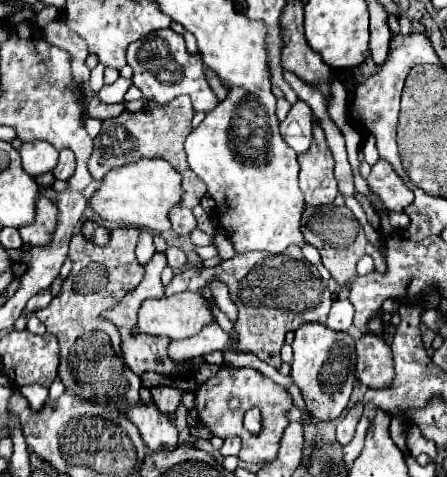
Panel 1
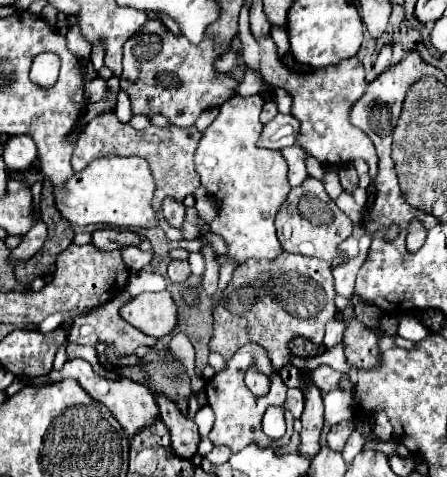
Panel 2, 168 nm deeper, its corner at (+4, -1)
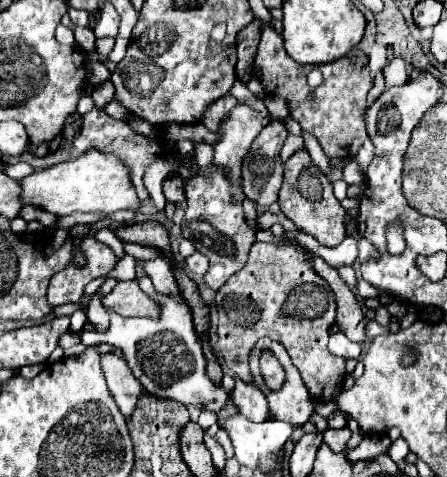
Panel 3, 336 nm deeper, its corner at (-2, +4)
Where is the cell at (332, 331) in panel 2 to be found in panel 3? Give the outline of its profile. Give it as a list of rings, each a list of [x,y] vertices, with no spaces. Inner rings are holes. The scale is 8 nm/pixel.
[[[332,332],[330,334],[330,344],[328,344],[330,352],[336,354],[336,356],[342,356],[342,358],[360,358],[362,354],[362,346],[348,340],[342,332]]]

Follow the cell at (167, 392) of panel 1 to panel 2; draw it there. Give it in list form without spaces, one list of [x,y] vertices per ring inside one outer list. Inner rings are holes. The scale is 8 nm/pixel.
[[[158,395],[158,407],[160,407],[160,419],[166,423],[166,427],[170,429],[170,445],[172,445],[172,451],[178,455],[178,457],[184,457],[184,459],[192,459],[198,451],[198,443],[200,443],[200,433],[198,433],[198,427],[192,419],[184,417],[180,413],[180,409],[176,409],[174,403],[170,403],[166,397]]]

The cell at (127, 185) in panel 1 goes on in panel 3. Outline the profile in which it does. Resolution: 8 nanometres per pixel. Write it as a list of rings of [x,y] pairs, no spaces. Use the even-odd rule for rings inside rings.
[[[88,150],[78,160],[62,162],[46,170],[34,172],[32,176],[20,180],[24,204],[40,206],[56,216],[68,216],[72,212],[104,212],[106,216],[118,210],[140,210],[140,200],[136,196],[130,166],[112,152]]]

